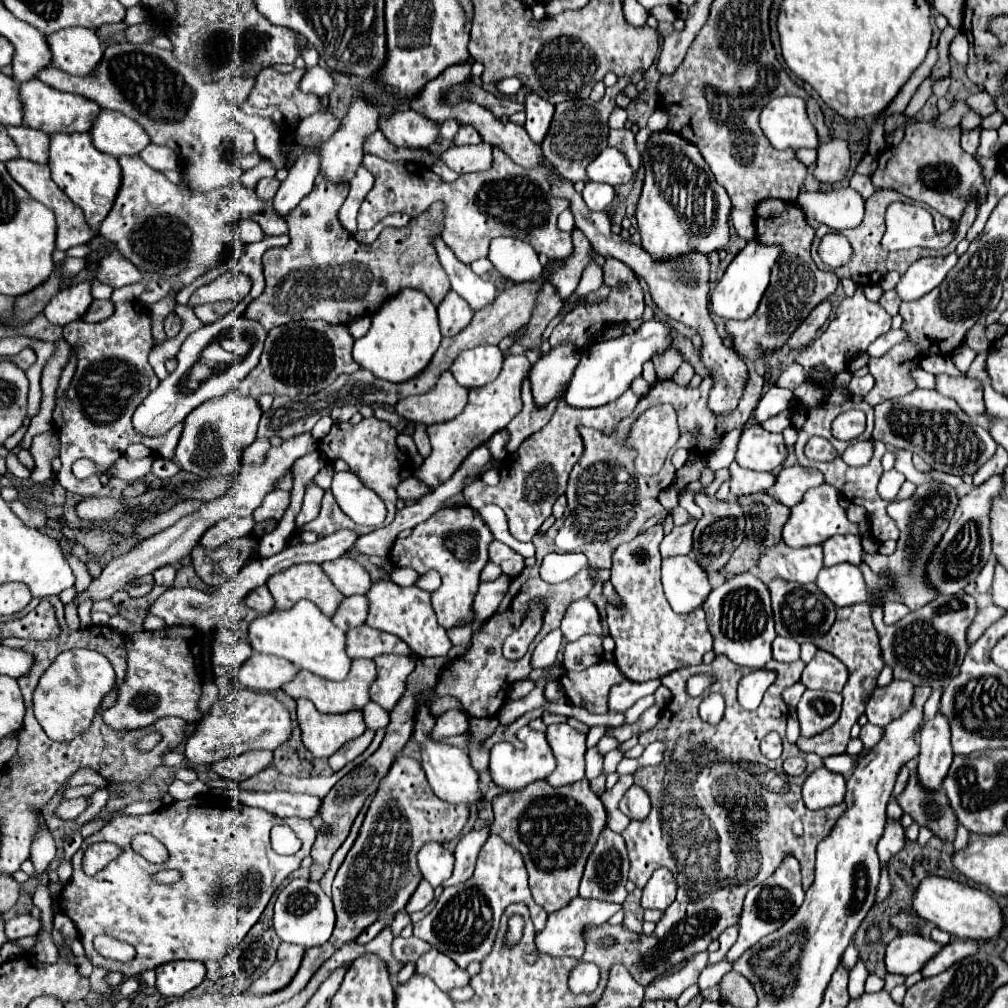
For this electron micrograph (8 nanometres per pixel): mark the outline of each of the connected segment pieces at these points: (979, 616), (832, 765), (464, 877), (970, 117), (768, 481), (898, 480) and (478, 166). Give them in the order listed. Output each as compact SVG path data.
M988 605L988 607L980 609L976 613L976 621L972 623L972 629L968 629L968 641L970 643L976 641L984 633L986 627L990 627L992 623L996 623L1002 617L1004 617L1004 611L1000 607L996 607L996 605Z
M844 753L844 755L838 755L838 757L824 759L824 767L830 769L830 771L836 771L840 775L848 775L848 771L854 769L854 761Z
M488 827L482 829L474 829L468 835L464 835L456 847L456 863L454 863L454 873L452 877L442 885L442 887L452 887L458 883L464 883L472 877L474 873L474 865L476 865L476 857L480 847L484 845L484 841L488 839Z
M966 113L962 119L960 119L960 127L962 127L962 133L966 133L966 131L972 131L972 129L976 129L978 125L980 125L980 117L976 117L976 113Z
M736 461L730 465L730 477L732 477L730 491L736 497L768 491L776 483L774 473L758 473L758 471L752 471L752 469L744 469Z
M886 471L880 479L880 485L878 485L878 493L886 499L886 501L894 501L896 499L896 493L900 489L900 485L906 481L906 477L898 471Z
M488 143L464 145L464 147L456 145L442 153L442 161L458 173L482 171L488 165L492 165L492 147Z

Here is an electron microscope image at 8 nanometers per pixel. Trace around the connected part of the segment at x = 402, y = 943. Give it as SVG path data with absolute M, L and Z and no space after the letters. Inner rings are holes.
M396 937L392 943L392 955L400 961L400 963L414 963L422 953L426 953L430 949L430 945L426 941L420 941L416 937L404 939L404 937Z

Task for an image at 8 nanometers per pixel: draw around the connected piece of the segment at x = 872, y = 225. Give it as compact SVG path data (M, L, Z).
M878 189L878 191L866 201L866 215L864 215L862 225L858 225L856 229L844 231L844 235L846 235L848 241L850 241L850 245L854 247L854 257L852 257L852 261L850 261L846 267L834 269L834 273L836 273L840 279L852 279L852 281L858 283L860 287L876 285L876 283L880 283L880 279L882 279L888 271L896 269L896 271L904 273L904 269L906 269L912 261L920 259L920 257L926 253L926 249L920 249L920 253L902 253L902 255L898 253L898 255L890 255L888 251L882 249L880 241L882 241L882 235L884 235L884 213L886 213L886 207L888 207L892 201L898 201L898 193L896 193L894 189Z

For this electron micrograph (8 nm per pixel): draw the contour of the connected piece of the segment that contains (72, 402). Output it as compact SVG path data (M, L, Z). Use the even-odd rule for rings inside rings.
M140 301L116 303L116 311L110 319L102 323L76 321L65 325L63 338L76 351L78 363L72 383L64 393L64 405L56 409L54 431L60 437L60 461L62 461L62 469L56 475L58 483L70 493L82 497L97 496L102 489L99 476L78 481L72 475L70 467L76 459L86 457L94 461L103 471L114 463L114 459L122 457L128 445L132 443L142 443L154 455L172 459L181 436L183 422L172 428L174 435L162 437L144 437L136 433L136 429L132 427L132 413L158 383L152 367L148 365L148 353L154 345L148 307L144 307ZM68 393L72 395L76 393L76 397L80 397L80 403L78 399L72 399Z

